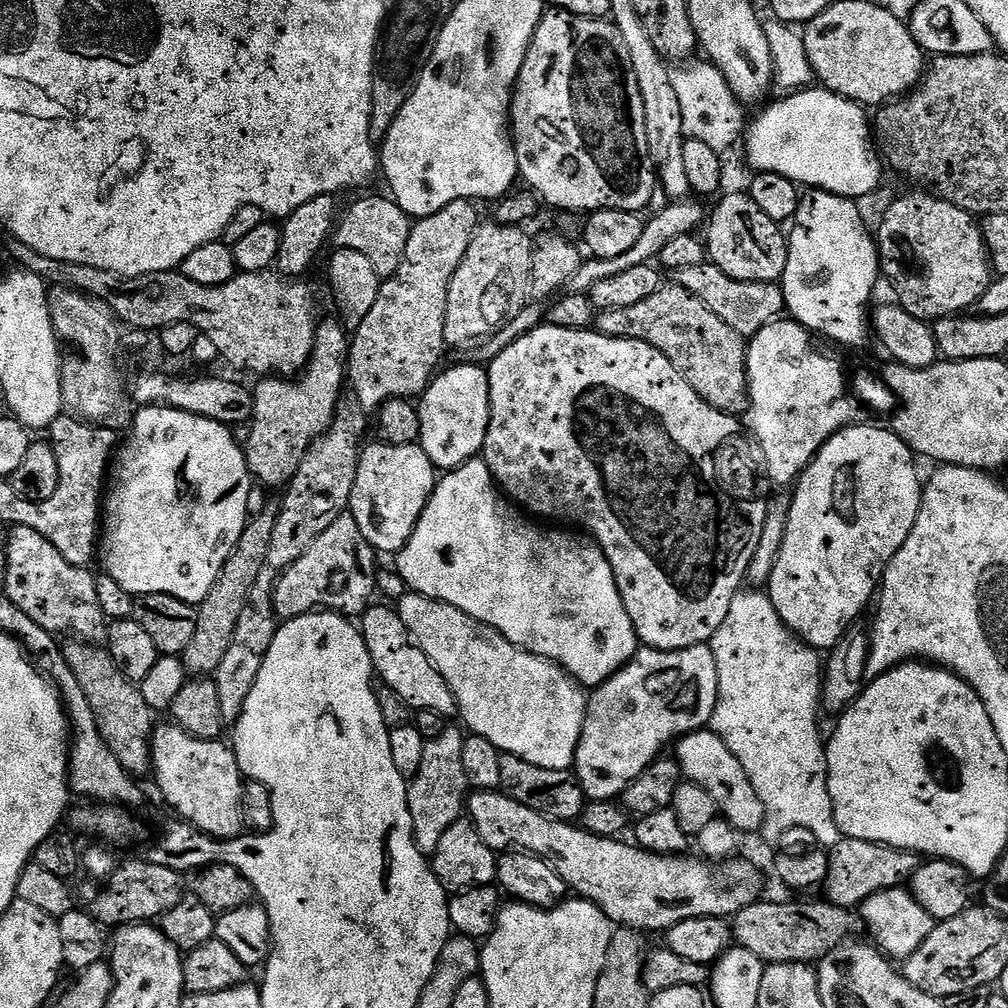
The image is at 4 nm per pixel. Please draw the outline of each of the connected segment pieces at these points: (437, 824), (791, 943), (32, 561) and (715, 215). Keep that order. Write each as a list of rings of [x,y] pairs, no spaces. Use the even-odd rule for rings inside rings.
[[[448,726],[444,733],[425,743],[422,750],[422,767],[416,776],[411,777],[408,786],[408,805],[410,818],[414,822],[416,845],[420,853],[429,858],[438,850],[438,842],[442,842],[442,834],[446,834],[446,830],[450,830],[450,826],[454,826],[454,822],[465,815],[466,801],[470,795],[466,769],[462,767],[462,746],[466,736],[459,727],[457,728]]]
[[[767,898],[738,910],[730,920],[735,943],[750,950],[750,954],[758,954],[765,965],[819,962],[851,937],[848,935],[855,930],[856,924],[858,928],[857,917],[849,909],[840,908],[837,904],[775,904]]]
[[[30,526],[12,528],[9,533],[6,537],[8,565],[6,582],[2,585],[3,595],[14,602],[22,614],[34,618],[38,626],[50,633],[65,632],[68,638],[86,644],[103,645],[108,638],[108,629],[102,606],[98,602],[96,576],[88,568],[79,568],[66,562],[66,558],[58,554],[58,549],[46,542],[38,530],[30,530]]]
[[[748,193],[721,195],[716,202],[716,209],[713,212],[711,209],[710,219],[706,224],[707,259],[714,266],[718,266],[722,274],[738,278],[742,282],[775,284],[783,281],[788,261],[788,238],[785,229],[772,221]]]

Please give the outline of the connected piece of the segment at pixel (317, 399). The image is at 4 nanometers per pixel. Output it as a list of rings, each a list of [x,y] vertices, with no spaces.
[[[336,318],[326,321],[325,324],[323,321],[318,328],[316,351],[312,353],[311,361],[299,382],[285,382],[280,378],[264,378],[259,381],[260,385],[255,385],[254,414],[250,427],[247,429],[249,432],[248,444],[246,440],[246,455],[248,468],[259,483],[261,480],[268,488],[281,487],[280,489],[290,485],[302,466],[302,458],[306,458],[306,454],[312,449],[312,444],[324,436],[326,430],[334,422],[336,407],[346,392],[349,347],[350,336],[341,321]]]

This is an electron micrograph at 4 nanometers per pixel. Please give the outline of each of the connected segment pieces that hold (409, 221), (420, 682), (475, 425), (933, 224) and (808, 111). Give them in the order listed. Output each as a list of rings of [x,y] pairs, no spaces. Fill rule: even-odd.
[[[364,196],[354,201],[348,213],[339,217],[334,229],[334,244],[337,249],[358,250],[371,261],[379,276],[387,278],[395,274],[398,266],[402,266],[414,220],[398,207],[395,200],[384,196]]]
[[[379,602],[373,603],[359,617],[358,627],[366,642],[366,650],[372,659],[372,670],[379,683],[390,686],[390,690],[394,690],[394,693],[402,698],[402,702],[416,712],[434,711],[445,718],[457,715],[456,699],[450,686],[446,686],[442,674],[438,674],[438,670],[430,662],[430,658],[426,658],[423,650],[410,642],[395,607],[387,608]]]
[[[475,362],[446,368],[433,379],[418,400],[422,422],[418,443],[430,462],[440,470],[451,470],[462,466],[467,460],[477,459],[483,453],[486,430],[490,426],[487,371]]]
[[[916,190],[900,196],[884,212],[878,232],[880,271],[883,279],[892,283],[895,298],[907,314],[925,322],[944,320],[948,316],[967,313],[986,294],[994,279],[984,245],[984,230],[973,213],[954,206],[950,201],[928,190]]]
[[[809,86],[793,91],[785,100],[770,105],[753,124],[751,121],[747,125],[747,161],[756,172],[782,174],[798,186],[853,198],[868,196],[880,184],[882,156],[870,135],[870,116],[864,112],[867,111],[861,105],[829,92],[823,86]]]

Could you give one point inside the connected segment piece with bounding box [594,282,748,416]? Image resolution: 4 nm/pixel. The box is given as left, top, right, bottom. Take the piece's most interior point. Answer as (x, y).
(714, 359)

